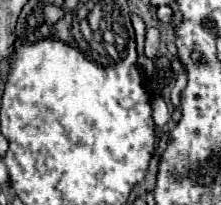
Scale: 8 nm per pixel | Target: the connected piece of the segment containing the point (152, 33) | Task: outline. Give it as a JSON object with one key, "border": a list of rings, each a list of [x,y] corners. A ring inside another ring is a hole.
{"border":[[[149,27],[147,29],[147,39],[145,39],[145,55],[151,57],[151,59],[155,59],[157,47],[159,47],[159,29]]]}

